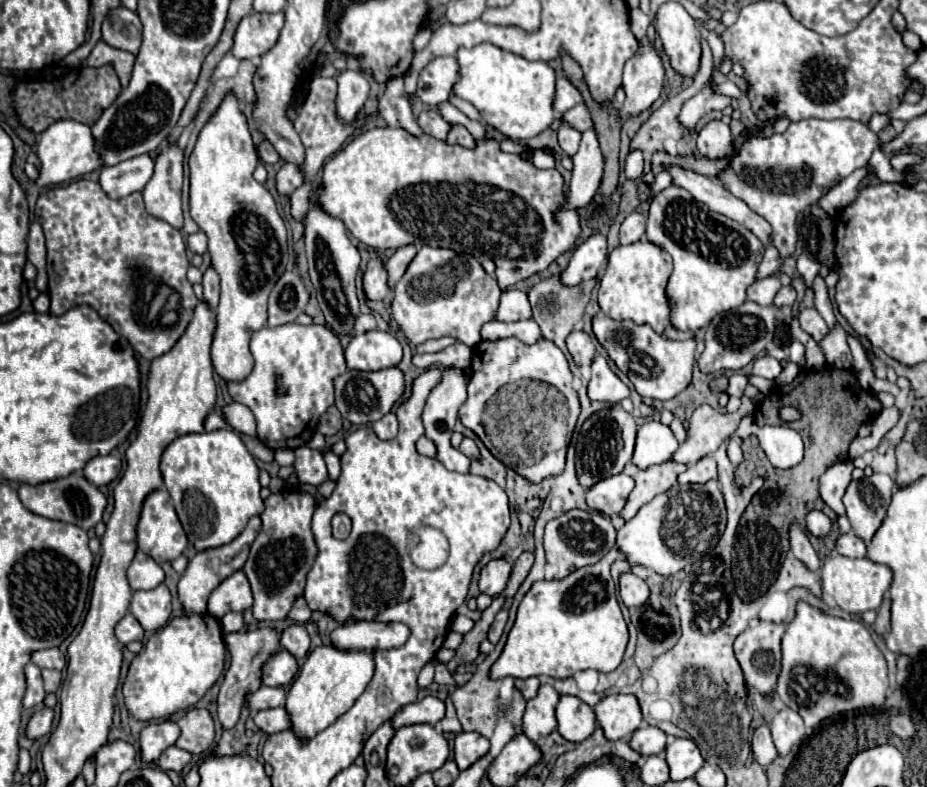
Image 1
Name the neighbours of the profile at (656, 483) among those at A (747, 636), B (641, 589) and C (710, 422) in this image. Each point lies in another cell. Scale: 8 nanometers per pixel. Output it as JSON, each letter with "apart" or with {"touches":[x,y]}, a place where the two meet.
{"A":"apart","B":"apart","C":{"touches":[678,462]}}

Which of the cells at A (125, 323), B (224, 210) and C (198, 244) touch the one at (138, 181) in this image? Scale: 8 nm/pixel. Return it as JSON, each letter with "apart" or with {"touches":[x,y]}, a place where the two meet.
{"A":{"touches":[114,198]},"B":"apart","C":"apart"}

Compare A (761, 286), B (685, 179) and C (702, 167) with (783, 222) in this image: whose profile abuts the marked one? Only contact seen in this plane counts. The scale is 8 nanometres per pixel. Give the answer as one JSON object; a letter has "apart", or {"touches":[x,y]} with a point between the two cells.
{"A":"apart","B":{"touches":[748,206]},"C":{"touches":[725,168]}}

